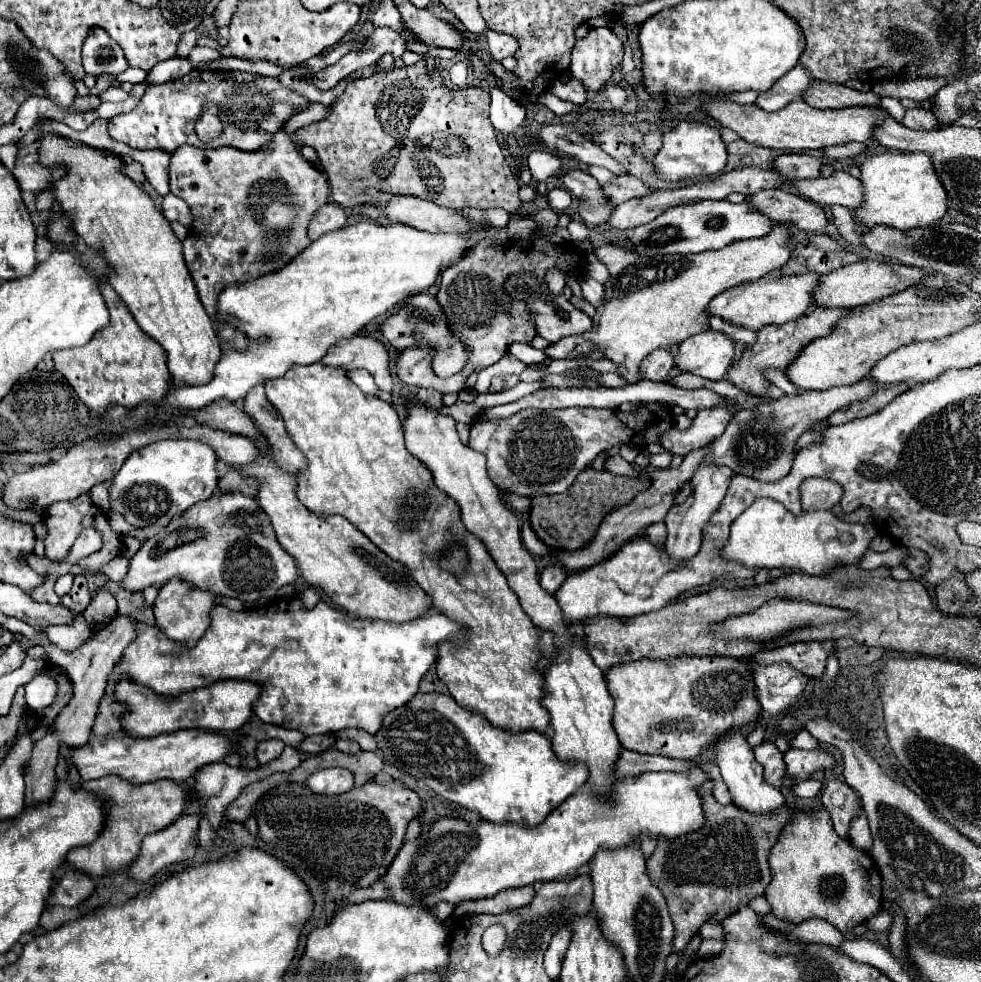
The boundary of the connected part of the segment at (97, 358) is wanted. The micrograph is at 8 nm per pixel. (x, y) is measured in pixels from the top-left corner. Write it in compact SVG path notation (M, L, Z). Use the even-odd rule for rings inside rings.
M102 281L100 291L110 311L108 327L100 329L82 347L54 351L52 361L56 371L66 377L70 387L94 415L104 415L106 407L112 403L128 409L134 409L142 401L160 403L170 389L170 373L166 367L164 347L138 327L126 303L118 297L110 283Z

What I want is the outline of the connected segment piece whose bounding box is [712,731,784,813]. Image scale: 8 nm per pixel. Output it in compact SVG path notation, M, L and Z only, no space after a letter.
M738 731L724 733L714 743L712 757L714 757L716 765L720 767L720 773L724 777L724 783L730 789L734 805L738 805L740 809L744 809L748 813L772 813L772 811L776 811L778 807L784 805L784 795L764 779L764 769L754 759L754 749L750 747L746 735L738 733Z

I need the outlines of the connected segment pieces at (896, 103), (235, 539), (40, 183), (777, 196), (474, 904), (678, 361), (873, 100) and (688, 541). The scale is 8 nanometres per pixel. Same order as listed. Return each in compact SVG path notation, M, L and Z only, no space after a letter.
M880 97L880 107L884 107L884 109L888 109L888 113L898 121L898 123L902 123L902 117L904 117L904 113L906 113L906 109L902 107L902 103L900 103L900 99L898 97Z
M216 491L214 497L194 505L194 509L186 509L182 517L174 517L166 529L162 529L156 537L150 537L130 559L130 571L120 585L130 591L142 591L150 585L162 587L166 581L176 577L202 591L212 591L216 595L234 597L240 601L258 601L260 597L272 599L270 591L276 593L284 585L294 585L298 579L298 567L294 557L290 557L290 553L286 553L278 543L270 519L266 517L264 509L256 505L256 499L242 493Z
M30 143L18 149L12 175L16 177L22 191L38 193L38 191L50 189L56 181L60 181L60 177L66 175L66 169L62 165L46 167L44 163L40 163L38 143Z
M766 189L750 195L752 205L772 221L794 221L798 229L826 231L826 215L816 203L786 193L782 189Z
M532 885L528 887L522 887L522 889L508 889L508 891L502 891L486 901L464 901L456 907L454 915L456 917L466 917L466 915L472 915L472 913L492 913L492 915L498 915L498 913L506 913L510 909L520 909L524 905L528 905L534 897L534 889Z
M704 331L676 347L674 367L708 381L720 381L734 355L734 341L720 331Z
M818 79L810 83L810 89L806 89L804 101L816 109L842 109L848 105L878 107L878 95L874 95L872 90L862 93L846 85L830 85L828 81L818 81Z
M700 463L698 469L694 471L690 485L692 485L692 495L682 503L682 505L674 505L670 509L670 513L666 515L666 527L668 527L668 539L666 539L666 551L668 555L676 557L676 559L690 559L698 553L700 543L702 543L702 527L708 523L710 515L718 509L718 505L722 503L722 497L728 491L730 485L730 477L732 471L728 467L718 467L714 463Z

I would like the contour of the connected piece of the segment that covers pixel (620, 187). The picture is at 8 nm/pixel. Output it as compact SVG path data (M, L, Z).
M630 175L614 177L614 181L610 181L610 185L602 185L602 191L604 191L604 197L612 205L620 205L632 197L644 197L644 195L652 193L640 179L630 177Z

